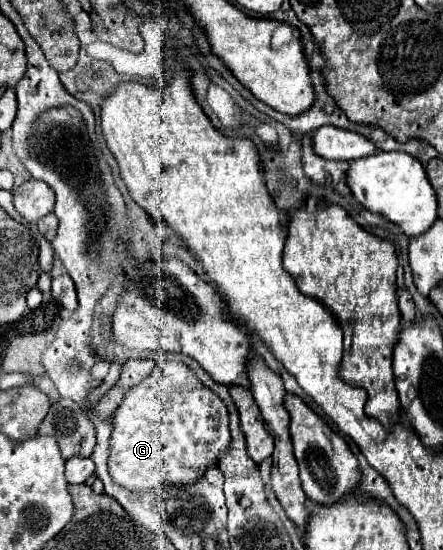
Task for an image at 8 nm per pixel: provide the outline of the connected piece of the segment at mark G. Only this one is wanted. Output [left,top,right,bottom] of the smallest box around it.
[109,361,231,491]

